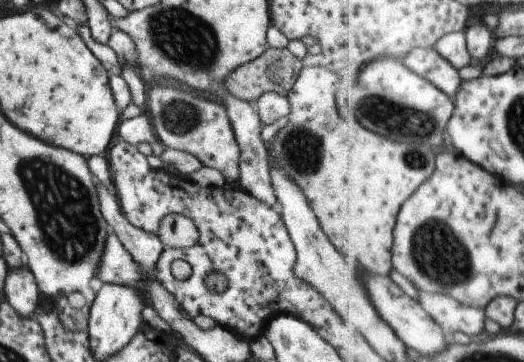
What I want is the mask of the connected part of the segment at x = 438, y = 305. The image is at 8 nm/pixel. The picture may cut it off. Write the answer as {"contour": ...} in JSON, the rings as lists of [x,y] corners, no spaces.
{"contour":[[[416,288],[419,303],[433,321],[448,334],[461,331],[468,336],[478,336],[484,330],[485,309],[467,307],[444,293],[431,293]]]}

